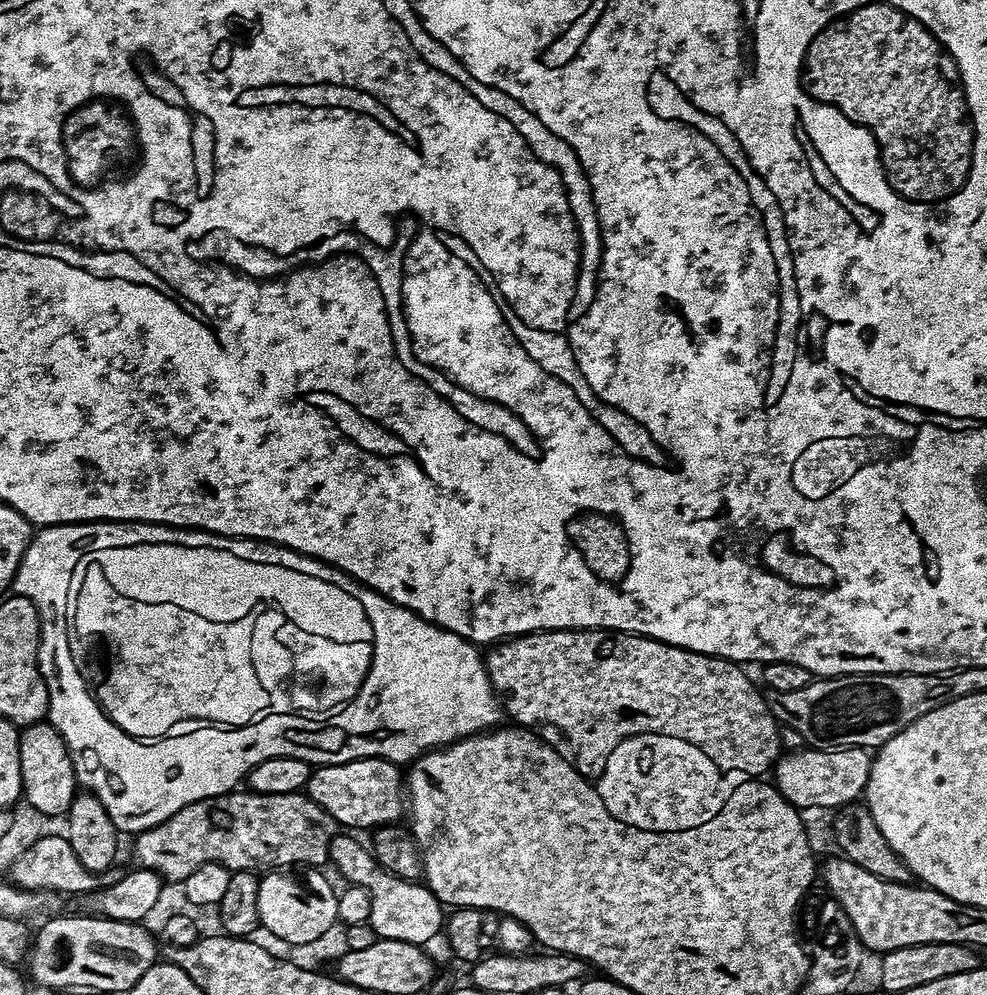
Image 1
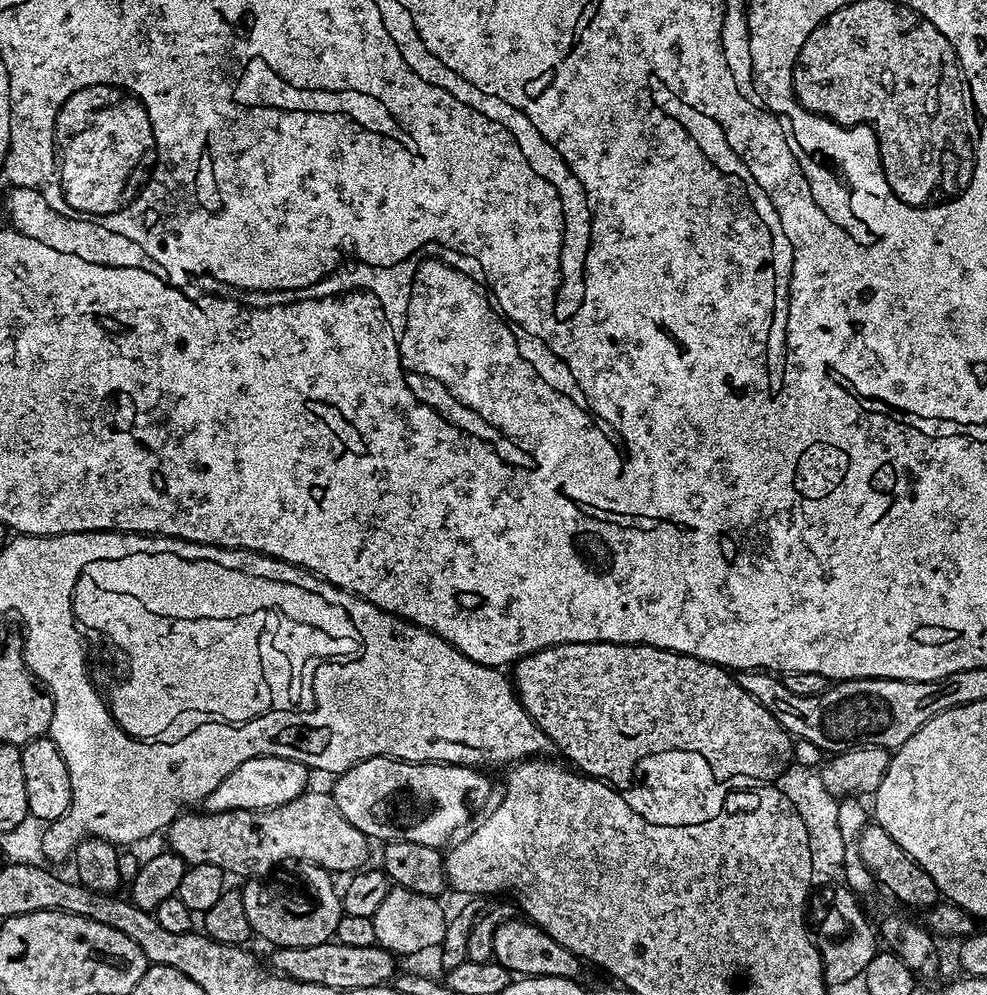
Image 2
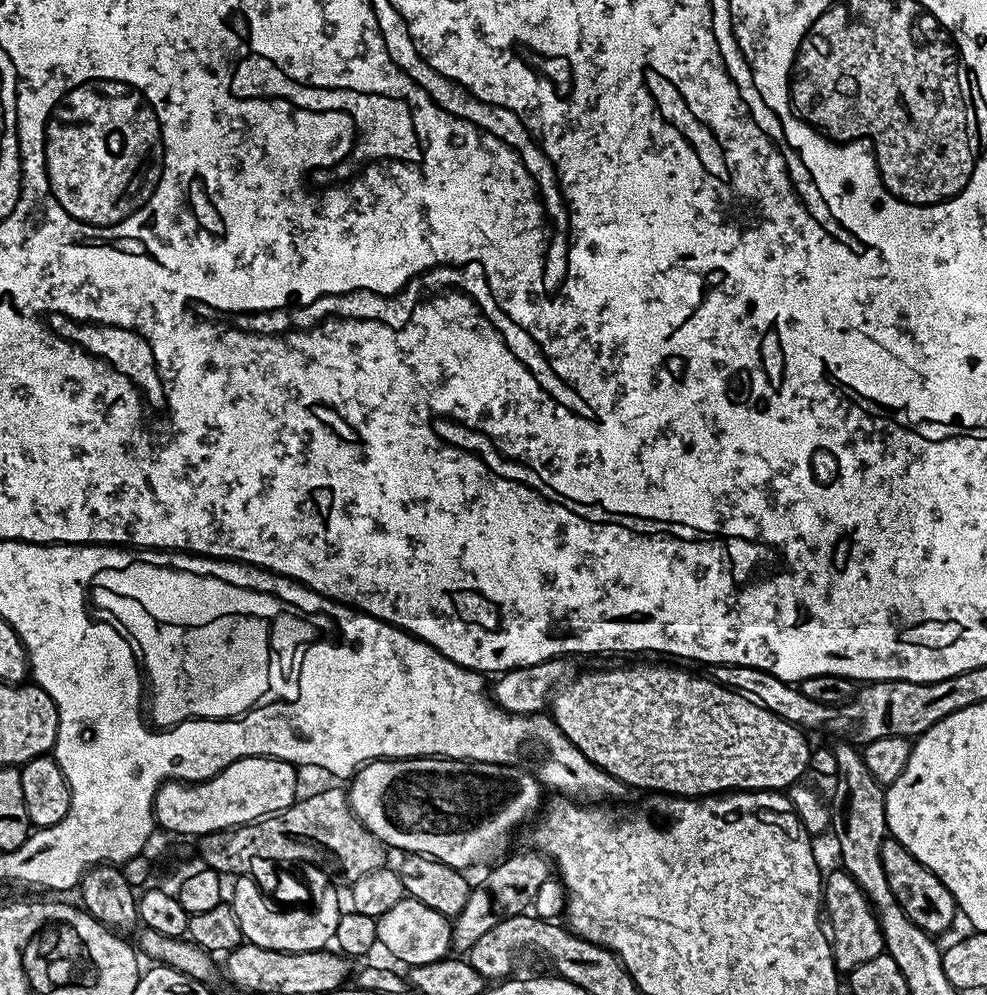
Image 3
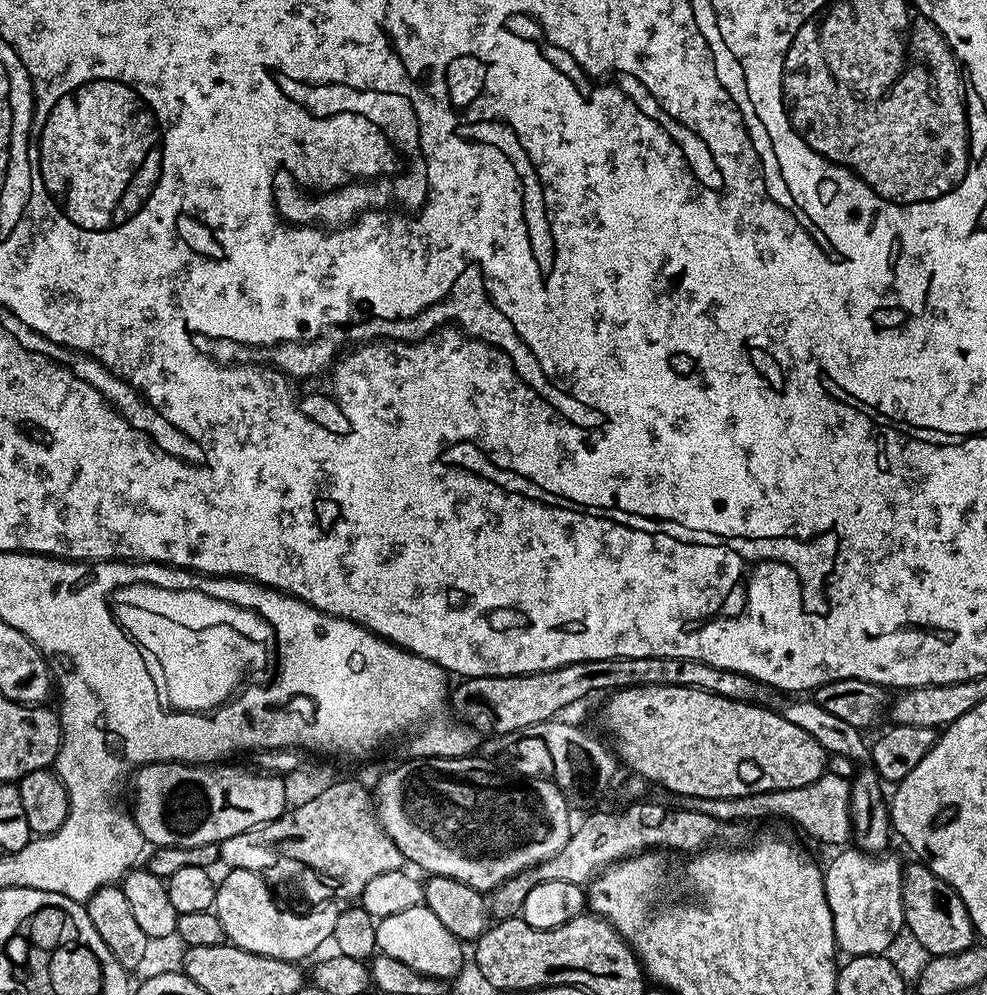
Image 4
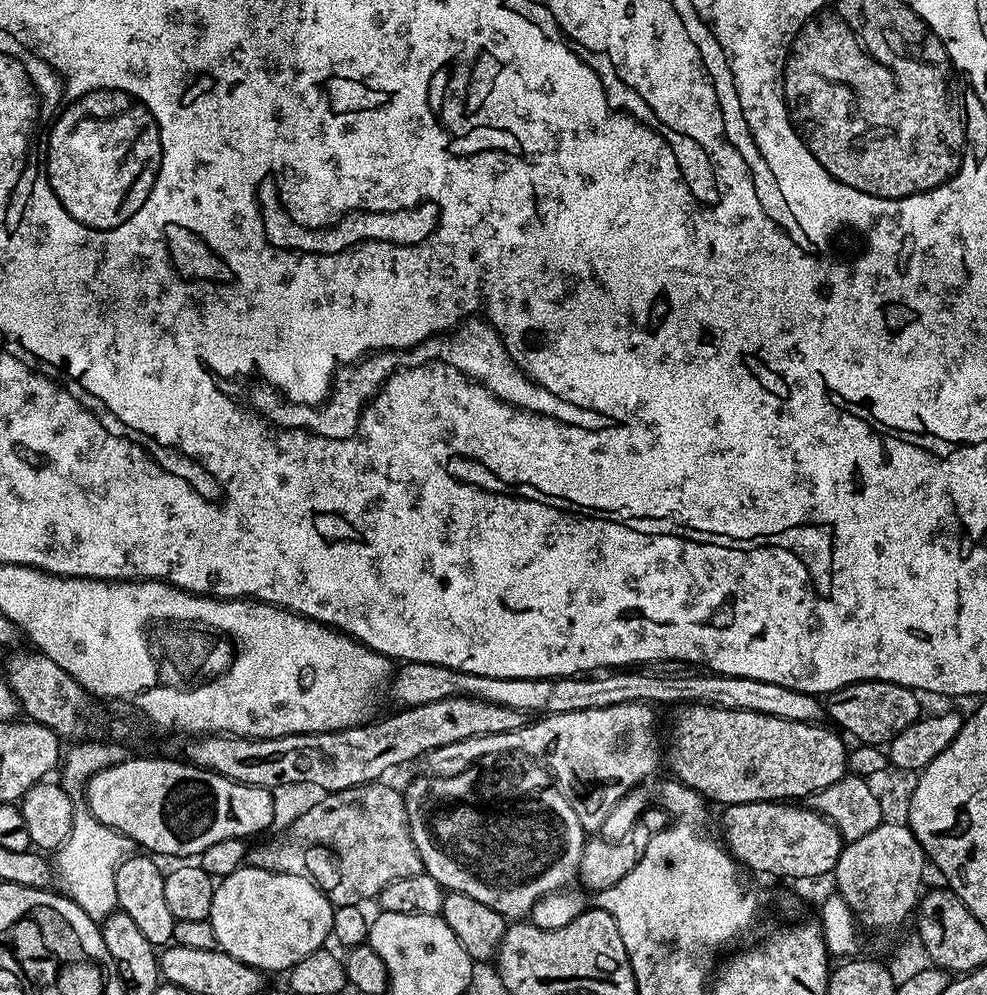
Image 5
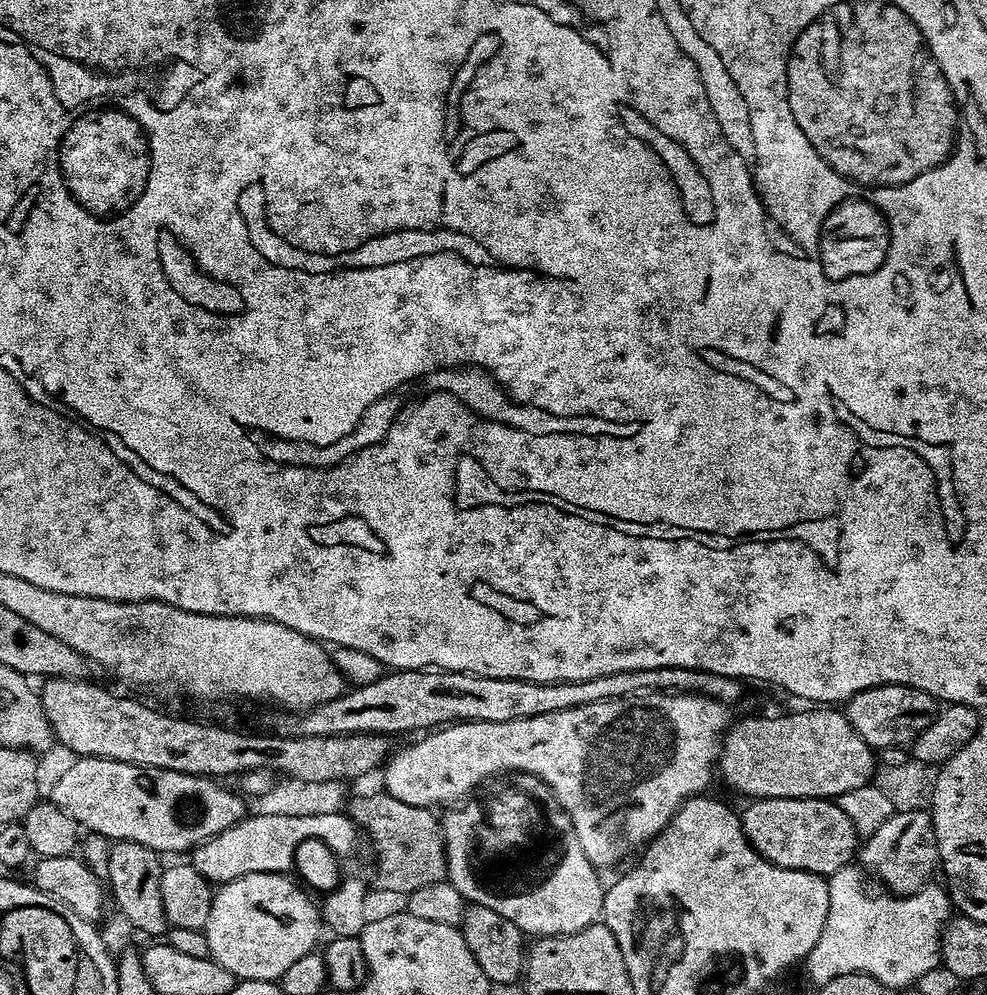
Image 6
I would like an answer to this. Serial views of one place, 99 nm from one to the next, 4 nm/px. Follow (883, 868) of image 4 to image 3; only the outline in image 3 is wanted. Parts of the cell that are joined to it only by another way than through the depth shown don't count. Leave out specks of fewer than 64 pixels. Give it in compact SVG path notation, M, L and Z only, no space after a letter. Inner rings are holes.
M837 870L823 877L822 908L826 913L826 928L832 942L832 957L836 970L841 974L853 972L862 962L870 962L870 958L878 958L884 952L884 939L872 903L866 894L854 882L849 872Z

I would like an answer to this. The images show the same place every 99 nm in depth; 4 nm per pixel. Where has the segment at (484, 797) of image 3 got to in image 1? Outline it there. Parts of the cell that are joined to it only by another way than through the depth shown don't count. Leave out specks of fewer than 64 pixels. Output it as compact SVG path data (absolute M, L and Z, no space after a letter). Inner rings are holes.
M377 756L313 767L312 777L308 779L306 795L314 802L318 802L318 806L322 806L322 810L326 810L326 814L330 814L330 818L334 818L337 825L344 827L345 824L348 827L345 829L348 830L356 830L352 828L371 830L381 824L394 824L406 812L406 788L402 783L401 769L390 763L389 760L383 760Z

